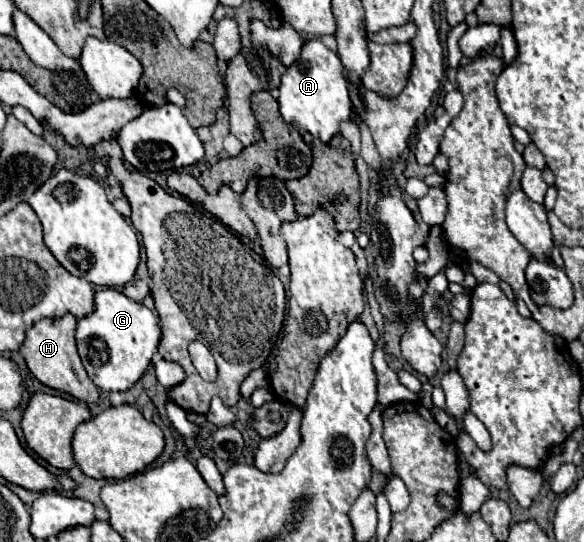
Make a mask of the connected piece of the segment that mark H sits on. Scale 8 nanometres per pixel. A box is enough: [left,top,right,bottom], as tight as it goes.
[21,314,99,404]

